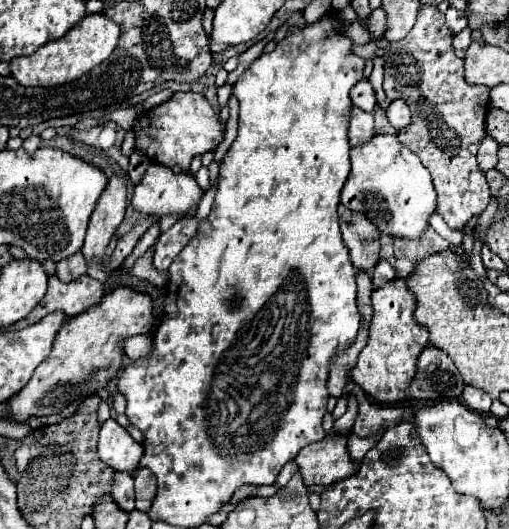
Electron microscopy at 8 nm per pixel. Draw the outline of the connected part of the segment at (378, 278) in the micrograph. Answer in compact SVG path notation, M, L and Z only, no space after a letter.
M380 259L380 263L376 263L376 267L374 267L374 275L372 275L372 283L374 283L374 287L378 289L378 287L382 287L384 283L392 281L394 277L396 277L396 273L394 273L394 269L390 267L390 263L384 261L384 259Z

